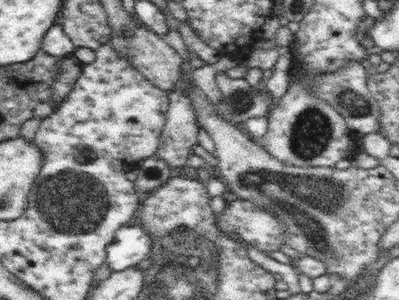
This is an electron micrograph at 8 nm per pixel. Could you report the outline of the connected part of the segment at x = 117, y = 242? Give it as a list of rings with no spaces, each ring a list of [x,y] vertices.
[[[141,223],[120,227],[106,247],[106,259],[113,272],[123,271],[149,258],[151,236]]]

